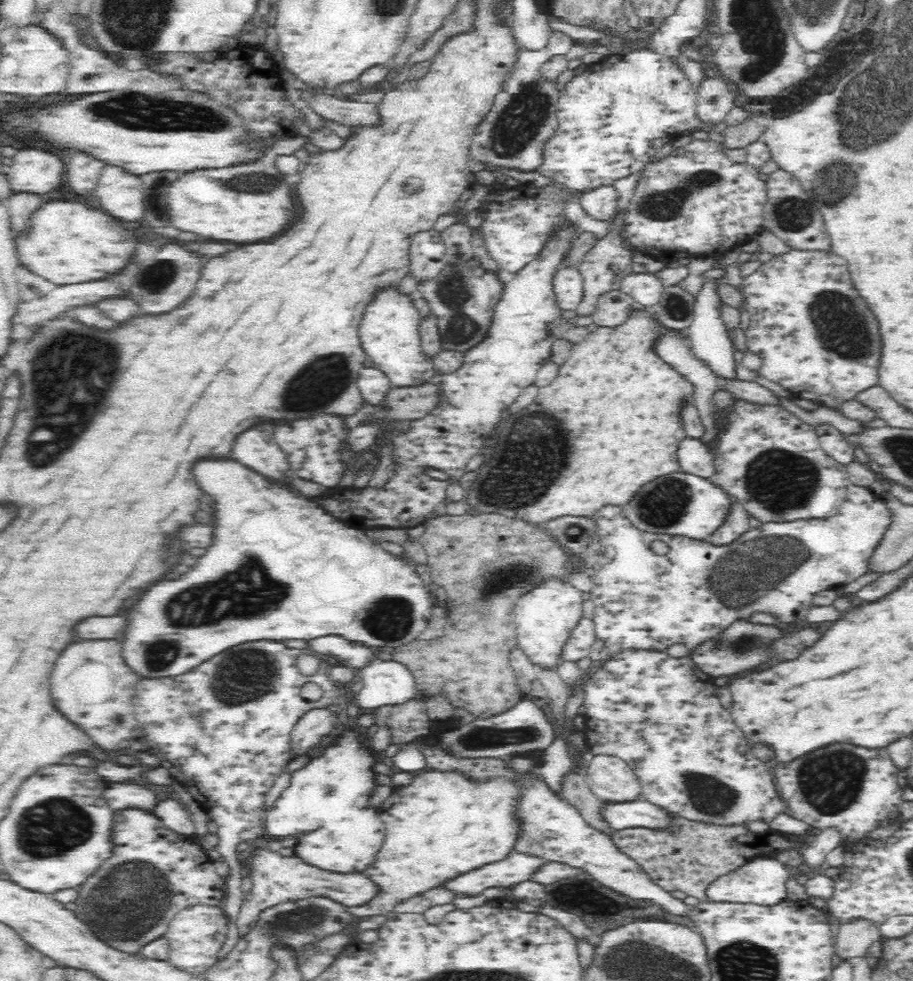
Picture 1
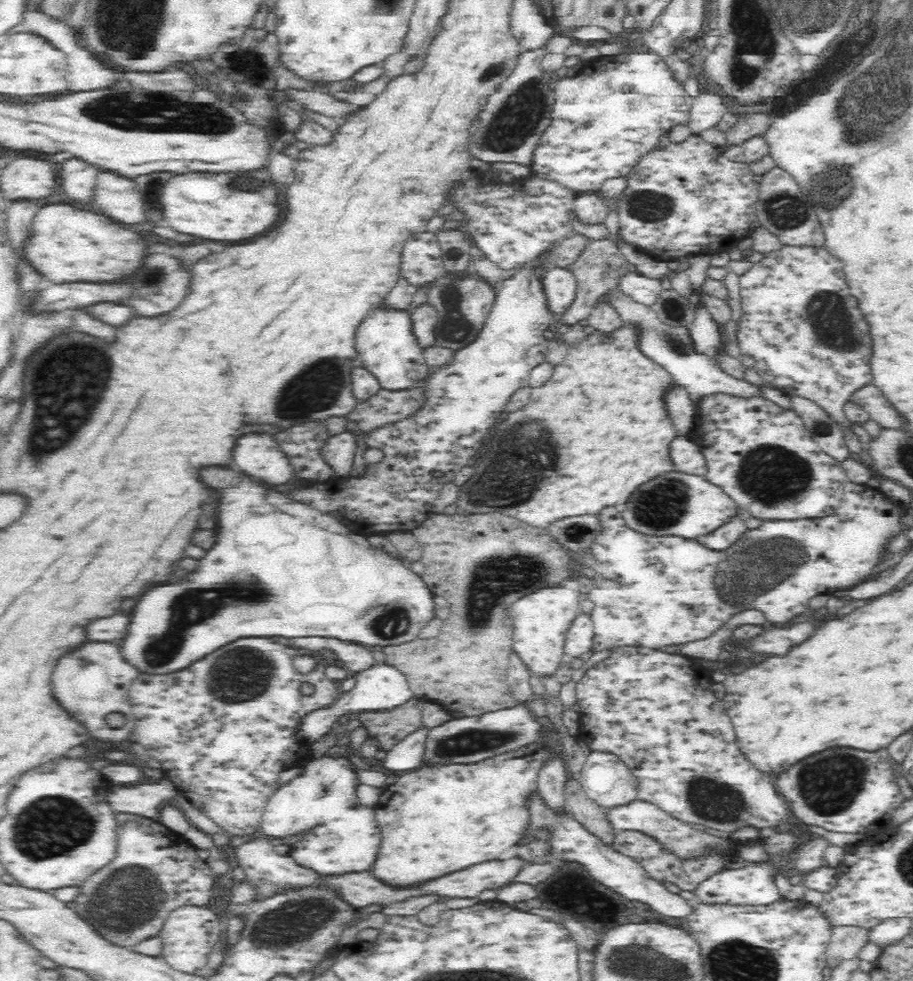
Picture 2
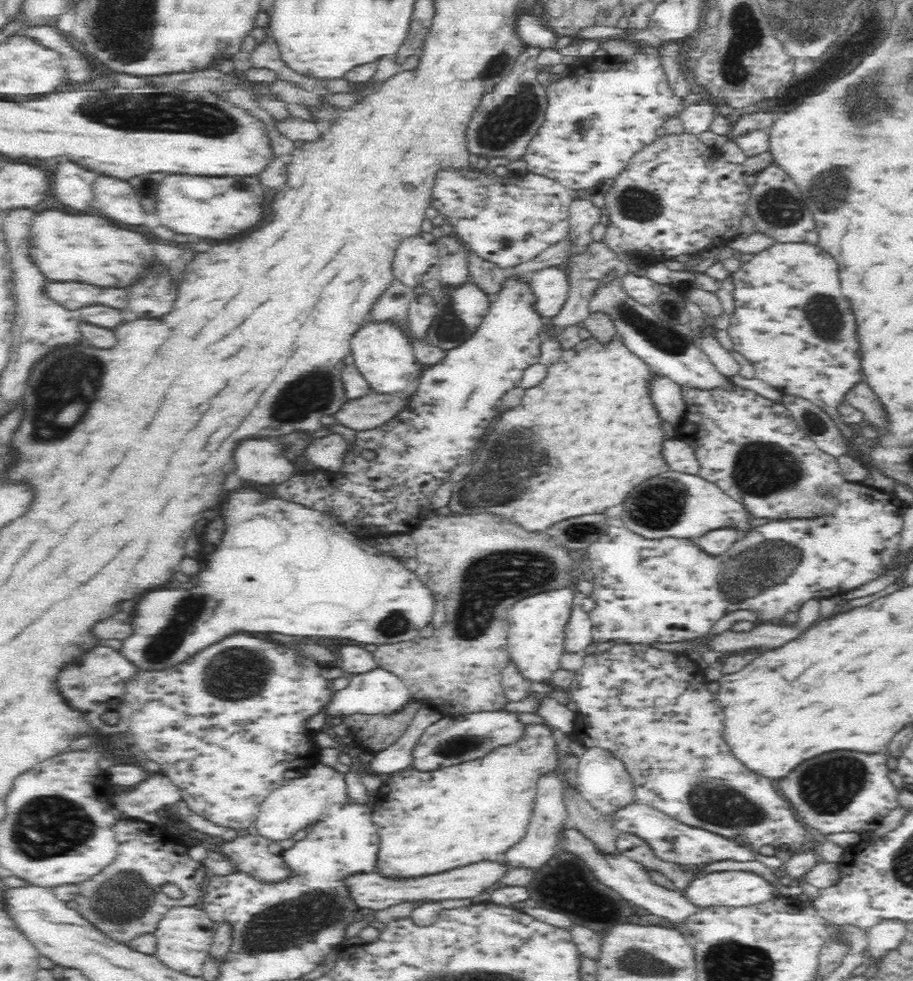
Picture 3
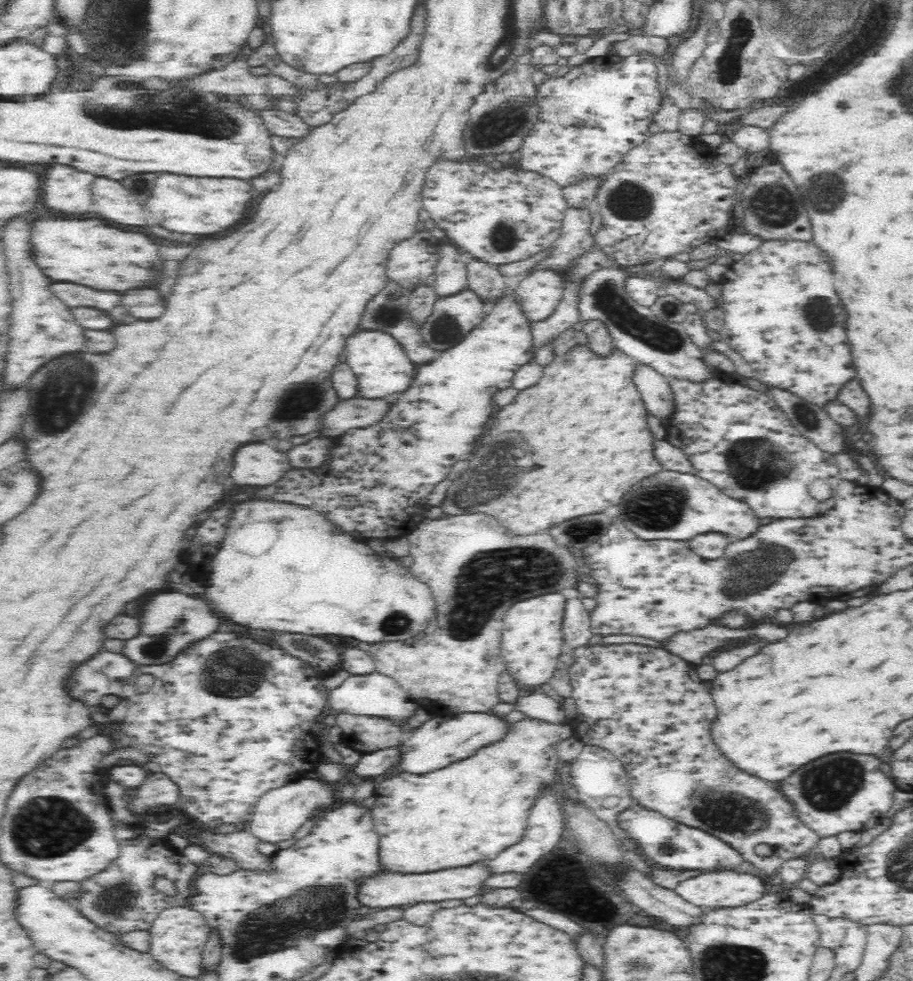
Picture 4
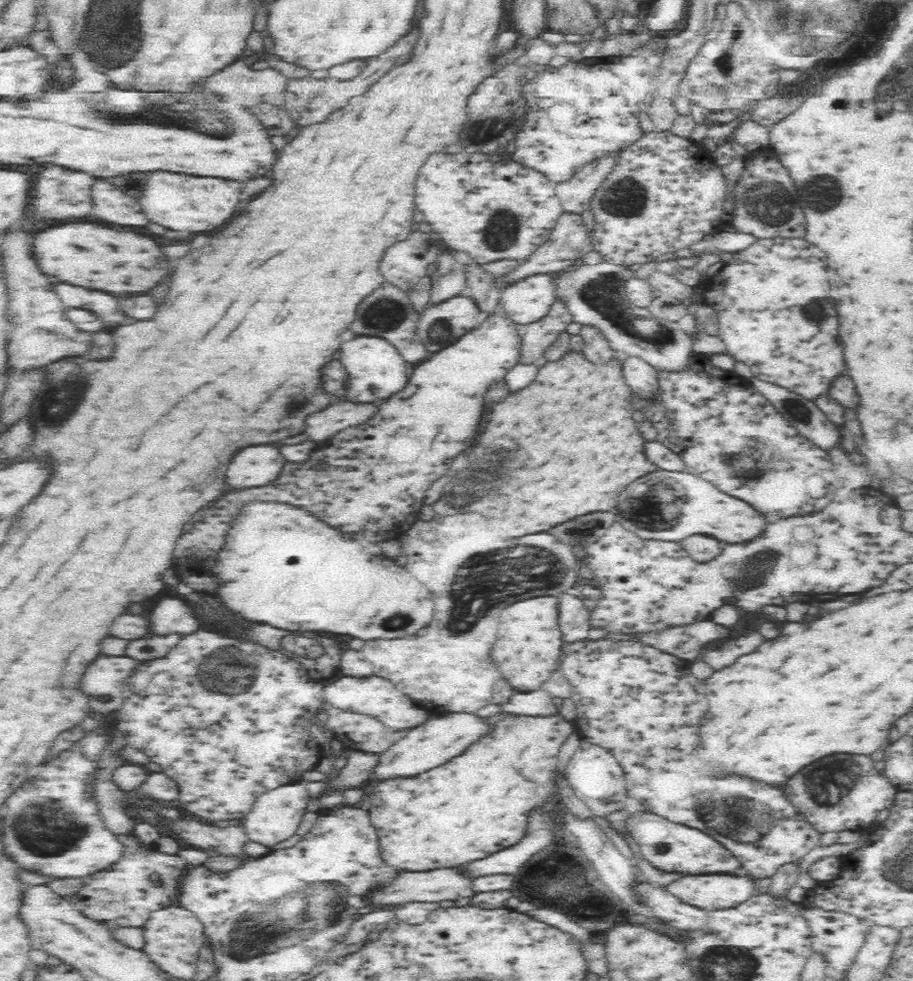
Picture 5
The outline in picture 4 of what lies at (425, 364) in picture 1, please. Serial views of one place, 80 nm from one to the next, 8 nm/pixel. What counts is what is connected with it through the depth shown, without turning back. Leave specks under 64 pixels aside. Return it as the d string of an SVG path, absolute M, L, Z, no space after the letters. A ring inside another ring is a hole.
M358 330L347 338L341 359L355 376L355 396L365 400L392 399L407 389L415 375L416 365L406 356L402 347L390 335L377 330Z

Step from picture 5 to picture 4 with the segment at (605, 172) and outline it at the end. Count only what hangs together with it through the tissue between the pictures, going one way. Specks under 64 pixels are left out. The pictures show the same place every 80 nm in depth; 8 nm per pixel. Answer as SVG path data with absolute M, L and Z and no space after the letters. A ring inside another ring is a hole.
M586 175L586 178L580 178L570 186L561 187L568 208L590 211L605 178L602 175Z

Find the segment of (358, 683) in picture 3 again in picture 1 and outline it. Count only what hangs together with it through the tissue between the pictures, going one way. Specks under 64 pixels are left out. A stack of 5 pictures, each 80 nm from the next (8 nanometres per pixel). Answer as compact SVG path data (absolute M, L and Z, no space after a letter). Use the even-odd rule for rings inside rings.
M376 656L368 666L356 670L356 678L362 688L352 696L351 704L365 712L381 706L401 705L416 696L410 671L390 658L382 660Z

